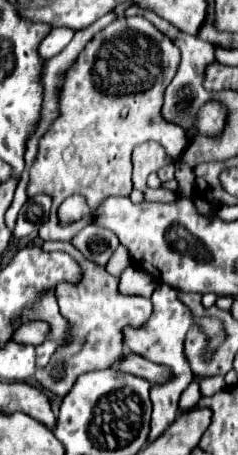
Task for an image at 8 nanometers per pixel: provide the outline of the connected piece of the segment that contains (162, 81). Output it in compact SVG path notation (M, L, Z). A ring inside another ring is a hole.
M145 17L119 19L111 25L111 33L109 27L105 27L87 43L75 65L67 71L67 79L63 83L61 99L59 99L61 115L51 125L49 133L39 141L39 157L31 167L31 181L27 187L29 197L37 193L47 193L53 199L48 220L39 226L41 239L71 241L85 225L93 221L93 215L85 215L81 221L73 223L71 227L59 227L57 211L61 201L69 195L75 193L85 195L87 205L91 209L97 209L107 197L129 197L129 193L133 191L131 151L135 145L145 141L161 141L169 157L173 159L181 157L187 145L185 133L173 123L167 125L165 119L161 119L161 93L169 85L171 77L177 73L179 61L181 61L181 51L173 45L173 41L167 35L163 35ZM153 65L157 65L159 77L153 77Z

